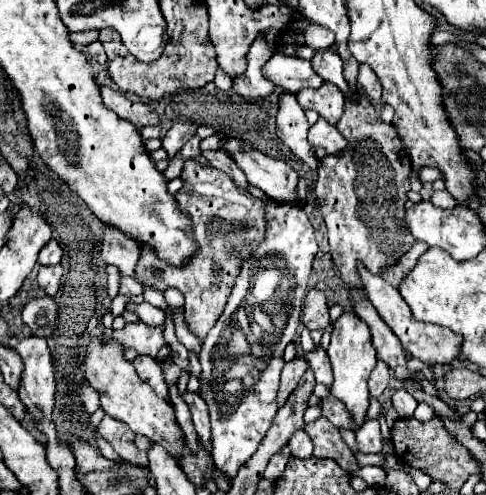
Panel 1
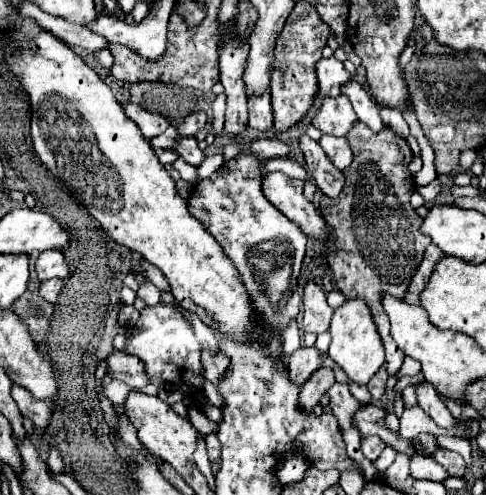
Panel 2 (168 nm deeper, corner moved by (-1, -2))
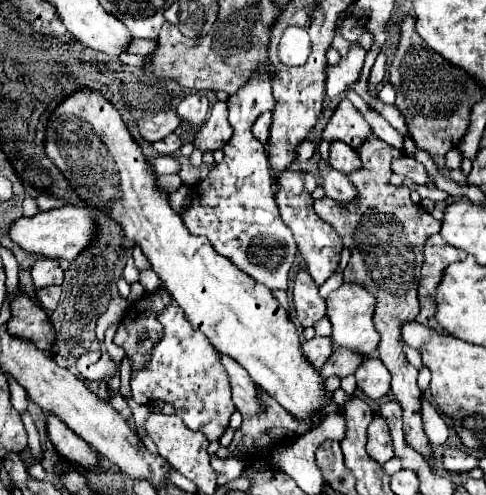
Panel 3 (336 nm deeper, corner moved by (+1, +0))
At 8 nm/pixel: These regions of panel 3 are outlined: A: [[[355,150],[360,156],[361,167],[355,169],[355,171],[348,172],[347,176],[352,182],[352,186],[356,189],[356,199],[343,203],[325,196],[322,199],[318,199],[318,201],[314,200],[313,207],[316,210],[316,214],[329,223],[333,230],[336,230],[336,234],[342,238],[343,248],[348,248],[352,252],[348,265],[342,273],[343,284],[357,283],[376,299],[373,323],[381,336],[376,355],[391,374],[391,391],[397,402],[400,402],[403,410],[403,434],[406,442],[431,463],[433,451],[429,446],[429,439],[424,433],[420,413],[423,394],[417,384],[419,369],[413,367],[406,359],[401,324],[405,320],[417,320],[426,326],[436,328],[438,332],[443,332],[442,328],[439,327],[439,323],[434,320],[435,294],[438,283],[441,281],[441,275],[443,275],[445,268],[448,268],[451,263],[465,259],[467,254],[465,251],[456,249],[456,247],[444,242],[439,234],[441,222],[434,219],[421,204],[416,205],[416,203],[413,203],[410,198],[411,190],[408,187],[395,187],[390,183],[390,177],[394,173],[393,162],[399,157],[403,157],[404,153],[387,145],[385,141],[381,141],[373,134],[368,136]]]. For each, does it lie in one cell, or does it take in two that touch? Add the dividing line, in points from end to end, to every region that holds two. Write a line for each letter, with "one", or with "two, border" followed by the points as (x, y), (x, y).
A: two, border (438, 234), (434, 233), (423, 246), (422, 264), (416, 289), (419, 303), (416, 319)

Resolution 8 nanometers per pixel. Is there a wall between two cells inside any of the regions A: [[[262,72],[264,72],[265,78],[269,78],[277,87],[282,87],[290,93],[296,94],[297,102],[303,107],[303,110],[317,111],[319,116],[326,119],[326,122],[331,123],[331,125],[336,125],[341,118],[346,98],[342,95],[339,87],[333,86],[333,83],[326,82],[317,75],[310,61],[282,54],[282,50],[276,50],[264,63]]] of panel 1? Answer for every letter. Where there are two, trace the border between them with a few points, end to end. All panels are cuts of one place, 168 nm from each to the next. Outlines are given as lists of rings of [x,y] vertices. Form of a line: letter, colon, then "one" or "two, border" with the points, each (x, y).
A: two, border (323, 80), (319, 86), (304, 87), (296, 94)

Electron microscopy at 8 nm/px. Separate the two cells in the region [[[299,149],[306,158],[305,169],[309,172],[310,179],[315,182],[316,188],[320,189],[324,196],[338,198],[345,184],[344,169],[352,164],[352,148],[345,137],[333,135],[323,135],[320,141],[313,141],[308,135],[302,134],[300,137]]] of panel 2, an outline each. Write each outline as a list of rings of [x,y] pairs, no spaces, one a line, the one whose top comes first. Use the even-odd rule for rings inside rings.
[[[302,134],[299,143],[299,149],[306,158],[305,169],[309,172],[310,179],[315,182],[316,188],[320,189],[324,196],[338,198],[345,184],[344,173],[329,161],[319,142]]]
[[[323,135],[319,145],[328,156],[329,161],[332,161],[333,165],[340,171],[343,172],[346,167],[352,164],[352,148],[345,137]]]

